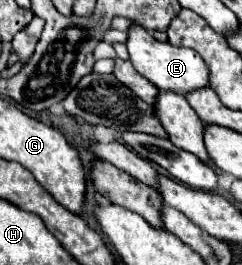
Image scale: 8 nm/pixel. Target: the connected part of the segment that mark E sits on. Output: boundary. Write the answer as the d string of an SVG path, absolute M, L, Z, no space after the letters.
M132 21L128 33L128 55L130 55L130 63L134 65L134 69L146 77L148 81L152 81L156 87L160 89L170 89L176 93L188 93L194 91L198 87L206 87L208 85L208 67L204 63L204 59L200 59L200 55L196 55L196 51L188 49L188 47L174 47L172 43L162 43L158 39L154 39L150 35L150 31L146 31L140 23Z

